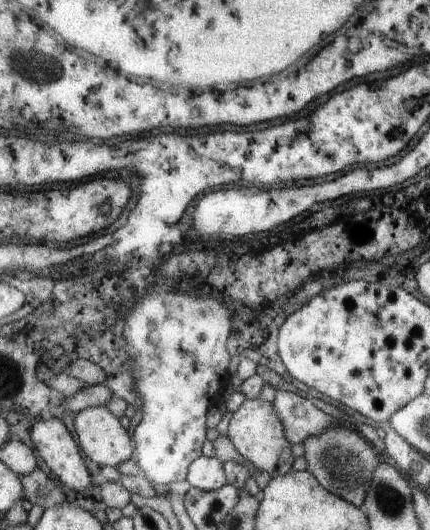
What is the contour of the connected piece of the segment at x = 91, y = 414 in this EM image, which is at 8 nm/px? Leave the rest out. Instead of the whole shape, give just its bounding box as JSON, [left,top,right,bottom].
[73,406,134,467]

